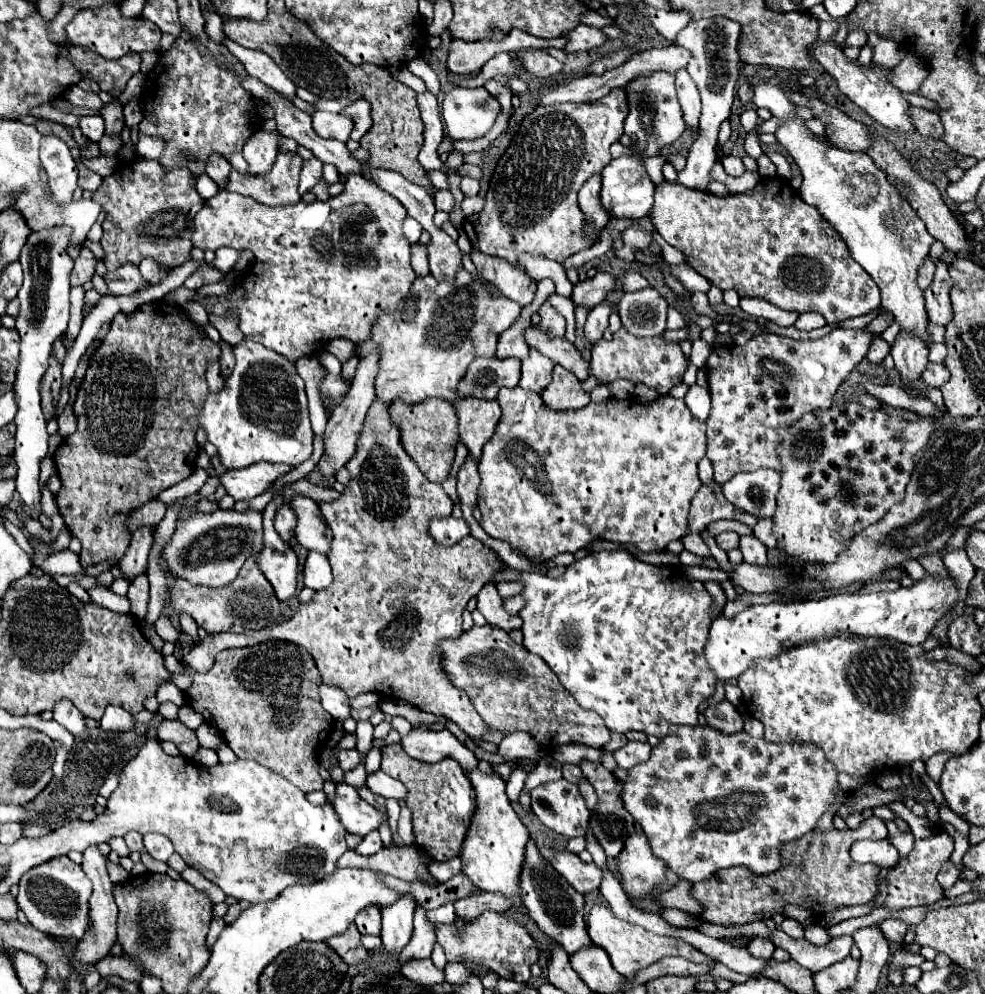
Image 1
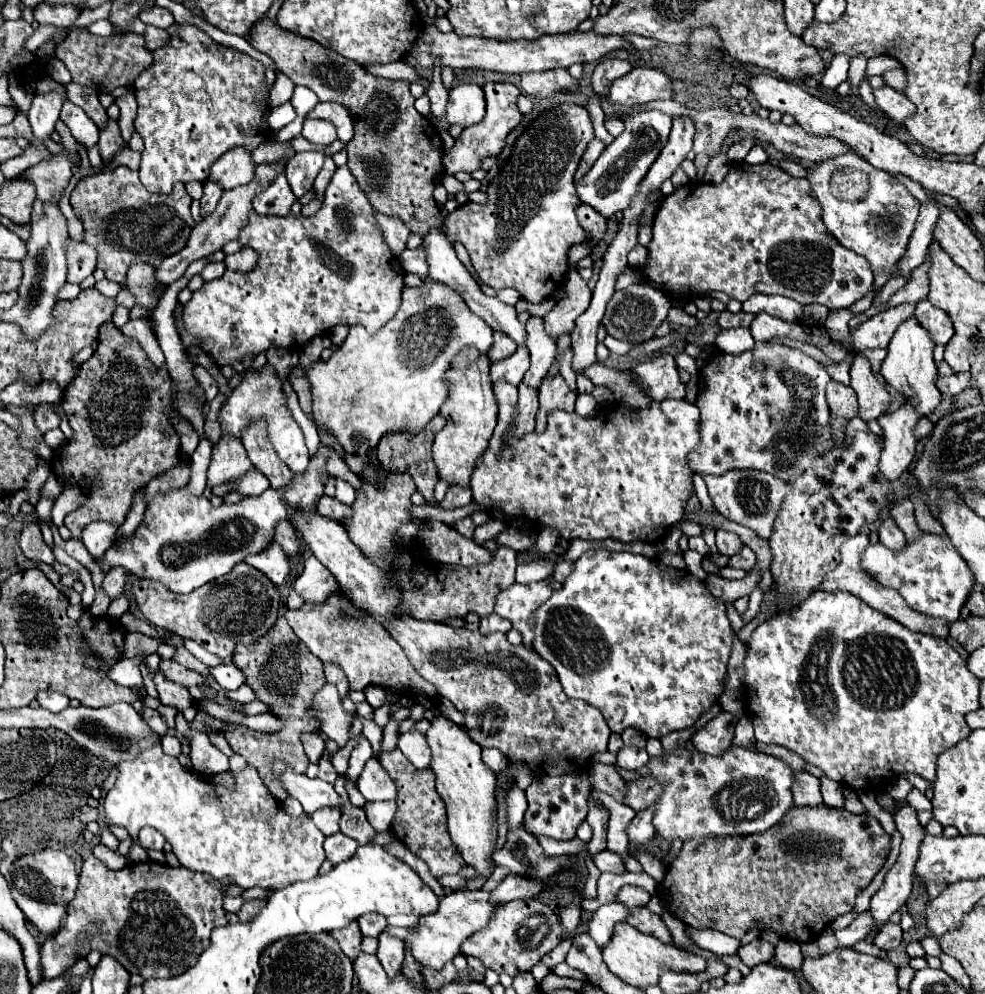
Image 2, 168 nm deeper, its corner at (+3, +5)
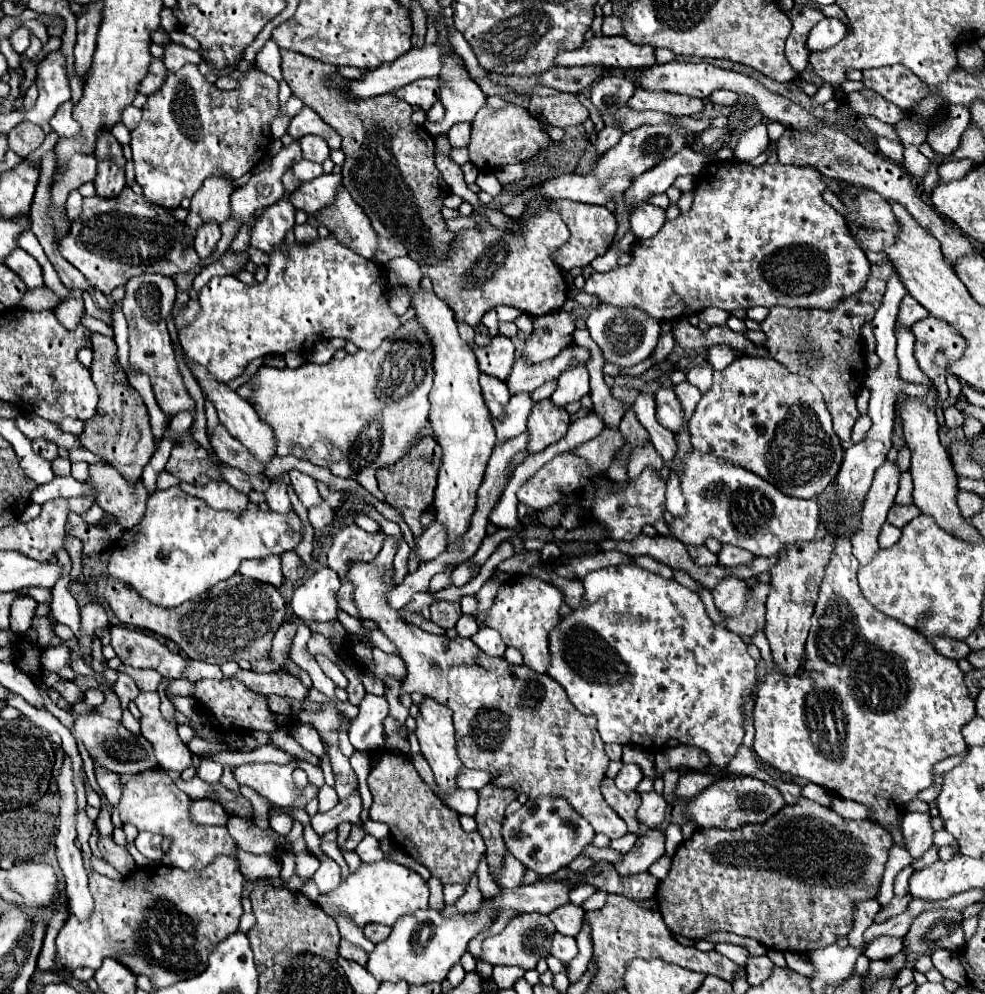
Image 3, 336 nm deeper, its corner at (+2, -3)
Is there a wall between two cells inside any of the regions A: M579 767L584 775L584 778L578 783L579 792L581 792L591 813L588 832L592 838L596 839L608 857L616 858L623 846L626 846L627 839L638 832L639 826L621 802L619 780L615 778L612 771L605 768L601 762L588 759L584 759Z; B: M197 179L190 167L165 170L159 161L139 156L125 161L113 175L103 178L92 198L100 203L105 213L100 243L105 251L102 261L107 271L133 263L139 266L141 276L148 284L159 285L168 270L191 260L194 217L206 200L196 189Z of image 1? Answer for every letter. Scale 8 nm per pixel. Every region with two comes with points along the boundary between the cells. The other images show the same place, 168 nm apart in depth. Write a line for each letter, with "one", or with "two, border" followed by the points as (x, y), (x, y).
A: two, border (584, 778), (590, 782), (597, 796), (595, 806), (590, 810)
B: two, border (139, 265), (146, 256), (152, 256), (166, 271)

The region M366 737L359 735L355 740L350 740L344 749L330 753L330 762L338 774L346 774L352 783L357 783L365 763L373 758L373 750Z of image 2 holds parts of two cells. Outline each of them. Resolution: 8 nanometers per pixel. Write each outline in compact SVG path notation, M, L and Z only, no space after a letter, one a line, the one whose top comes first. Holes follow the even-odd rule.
M359 735L355 740L349 739L349 742L344 749L339 749L334 753L329 754L330 762L332 762L331 764L336 768L335 770L338 774L343 775L346 773L346 770L348 770L350 753L352 752L352 749L360 743L361 737L362 736Z
M362 736L360 743L352 749L350 753L350 761L348 770L346 770L346 778L352 783L357 783L361 772L363 772L365 763L368 759L373 758L373 750L371 744Z

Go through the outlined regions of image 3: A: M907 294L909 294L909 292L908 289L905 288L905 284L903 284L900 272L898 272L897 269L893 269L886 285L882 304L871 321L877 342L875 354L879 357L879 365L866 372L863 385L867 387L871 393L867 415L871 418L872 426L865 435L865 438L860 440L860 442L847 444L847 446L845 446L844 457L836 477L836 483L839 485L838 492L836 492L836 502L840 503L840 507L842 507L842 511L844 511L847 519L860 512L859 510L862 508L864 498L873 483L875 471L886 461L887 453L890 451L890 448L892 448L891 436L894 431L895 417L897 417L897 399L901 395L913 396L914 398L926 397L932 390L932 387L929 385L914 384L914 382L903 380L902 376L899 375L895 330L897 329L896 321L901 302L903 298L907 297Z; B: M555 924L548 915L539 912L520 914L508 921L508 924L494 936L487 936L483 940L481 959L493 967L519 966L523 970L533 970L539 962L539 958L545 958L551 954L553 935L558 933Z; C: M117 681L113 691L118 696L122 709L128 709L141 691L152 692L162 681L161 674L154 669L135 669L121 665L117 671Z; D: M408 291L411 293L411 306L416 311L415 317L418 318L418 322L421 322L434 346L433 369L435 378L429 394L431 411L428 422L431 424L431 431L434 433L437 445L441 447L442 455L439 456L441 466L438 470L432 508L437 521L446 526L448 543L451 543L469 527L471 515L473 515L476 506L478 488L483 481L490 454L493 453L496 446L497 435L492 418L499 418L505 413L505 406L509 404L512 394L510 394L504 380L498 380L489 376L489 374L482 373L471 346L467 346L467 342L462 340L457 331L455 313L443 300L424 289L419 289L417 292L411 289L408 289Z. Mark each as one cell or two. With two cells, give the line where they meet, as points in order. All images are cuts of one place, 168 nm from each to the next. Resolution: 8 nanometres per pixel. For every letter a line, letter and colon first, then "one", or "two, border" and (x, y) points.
A: one
B: one
C: two, border (118, 671), (121, 670), (125, 674), (127, 673), (140, 691)
D: two, border (482, 373), (479, 376), (478, 382), (483, 401), (492, 417)

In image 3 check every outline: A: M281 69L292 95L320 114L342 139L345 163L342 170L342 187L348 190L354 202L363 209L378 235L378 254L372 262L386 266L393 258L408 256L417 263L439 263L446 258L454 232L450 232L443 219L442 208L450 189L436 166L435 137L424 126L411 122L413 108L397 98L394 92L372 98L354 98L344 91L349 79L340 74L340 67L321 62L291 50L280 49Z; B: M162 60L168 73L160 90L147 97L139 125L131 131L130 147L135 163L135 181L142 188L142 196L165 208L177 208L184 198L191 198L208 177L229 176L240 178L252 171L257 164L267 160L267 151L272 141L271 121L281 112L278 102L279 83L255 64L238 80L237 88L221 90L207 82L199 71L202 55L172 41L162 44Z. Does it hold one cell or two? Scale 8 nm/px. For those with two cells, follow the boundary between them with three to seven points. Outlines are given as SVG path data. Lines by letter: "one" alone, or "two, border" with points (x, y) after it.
A: one
B: two, border (197, 64), (186, 62), (179, 69), (168, 71)

